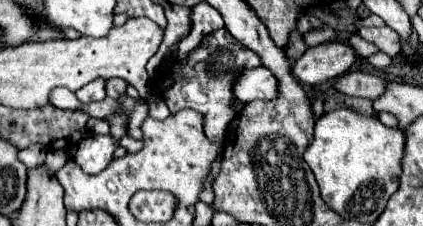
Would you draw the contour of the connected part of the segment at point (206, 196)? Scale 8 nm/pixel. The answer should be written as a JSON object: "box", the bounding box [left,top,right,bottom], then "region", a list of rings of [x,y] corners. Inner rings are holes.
{"box":[200,173,216,205],"region":[[[210,173],[210,175],[206,177],[204,187],[202,187],[202,193],[200,193],[200,201],[208,203],[208,205],[212,205],[212,199],[214,199],[214,193],[212,193],[212,183],[214,183],[214,177],[216,177],[216,173]]]}

